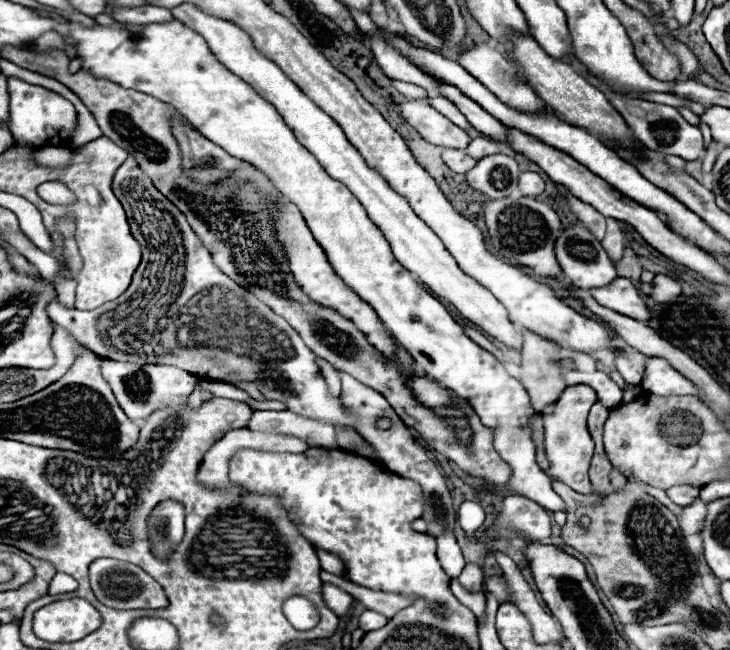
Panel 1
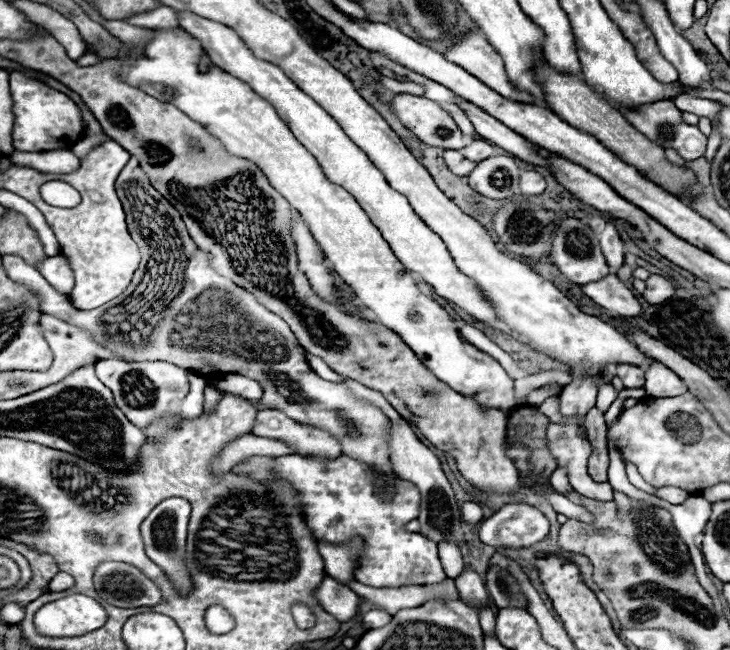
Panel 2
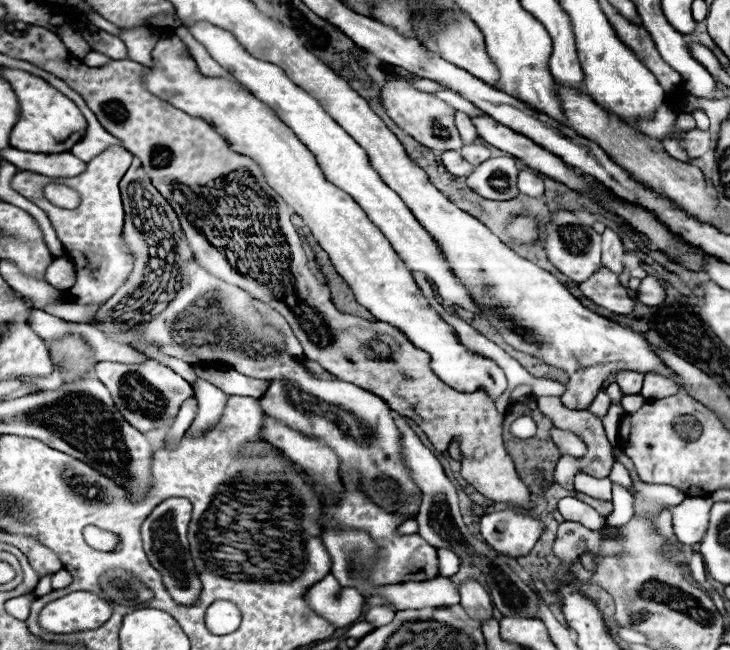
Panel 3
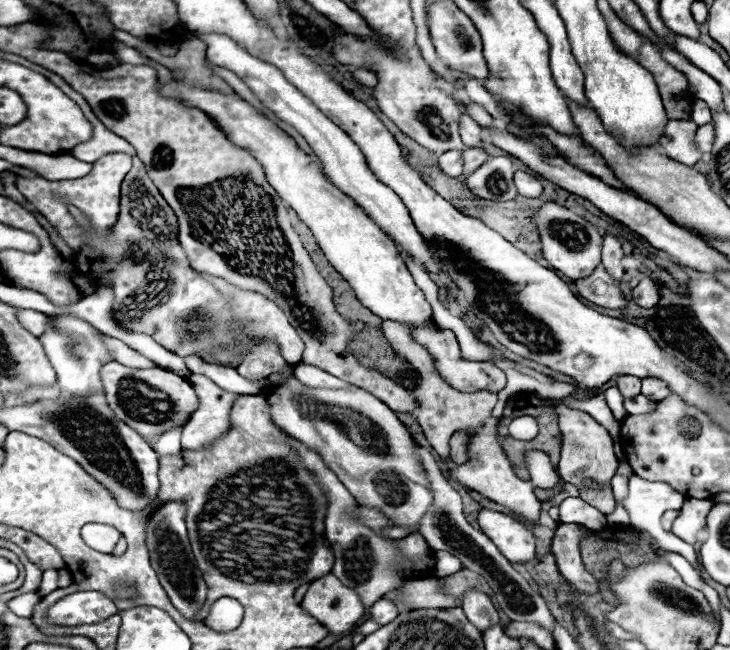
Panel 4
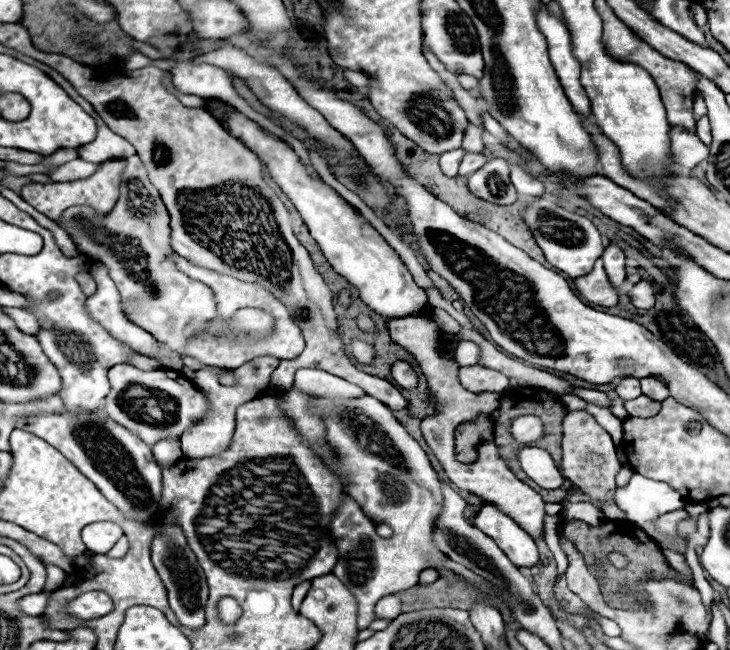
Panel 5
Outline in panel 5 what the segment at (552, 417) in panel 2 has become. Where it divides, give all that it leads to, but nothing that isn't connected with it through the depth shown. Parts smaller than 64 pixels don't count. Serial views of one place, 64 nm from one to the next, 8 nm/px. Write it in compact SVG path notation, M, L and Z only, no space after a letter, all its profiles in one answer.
M584 410L567 411L564 420L564 438L562 438L562 456L570 460L570 468L576 470L576 486L590 498L596 498L602 506L602 512L608 518L616 518L616 504L612 500L614 478L622 464L616 458L616 448L612 444L610 434Z

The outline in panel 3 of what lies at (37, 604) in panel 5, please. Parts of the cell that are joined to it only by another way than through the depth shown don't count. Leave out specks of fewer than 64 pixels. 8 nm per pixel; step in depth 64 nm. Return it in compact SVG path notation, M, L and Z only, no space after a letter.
M18 596L18 598L12 598L6 602L6 612L10 616L14 616L16 620L26 620L28 618L28 612L30 612L30 602L34 598L30 596Z

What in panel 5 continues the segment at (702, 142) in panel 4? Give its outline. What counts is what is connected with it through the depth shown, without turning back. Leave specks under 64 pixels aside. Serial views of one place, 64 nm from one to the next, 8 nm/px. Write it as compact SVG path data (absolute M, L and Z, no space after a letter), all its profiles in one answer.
M704 116L704 118L700 118L700 122L698 122L698 138L700 138L706 146L710 146L710 142L712 142L710 122L708 122L708 118L706 118L706 116Z

